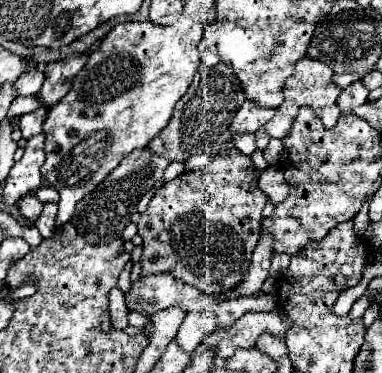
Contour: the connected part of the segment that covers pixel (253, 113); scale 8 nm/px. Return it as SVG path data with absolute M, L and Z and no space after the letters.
M245 101L241 109L237 111L229 131L231 133L255 133L259 127L263 127L271 117L273 109L259 109L259 105L251 105L251 101Z

